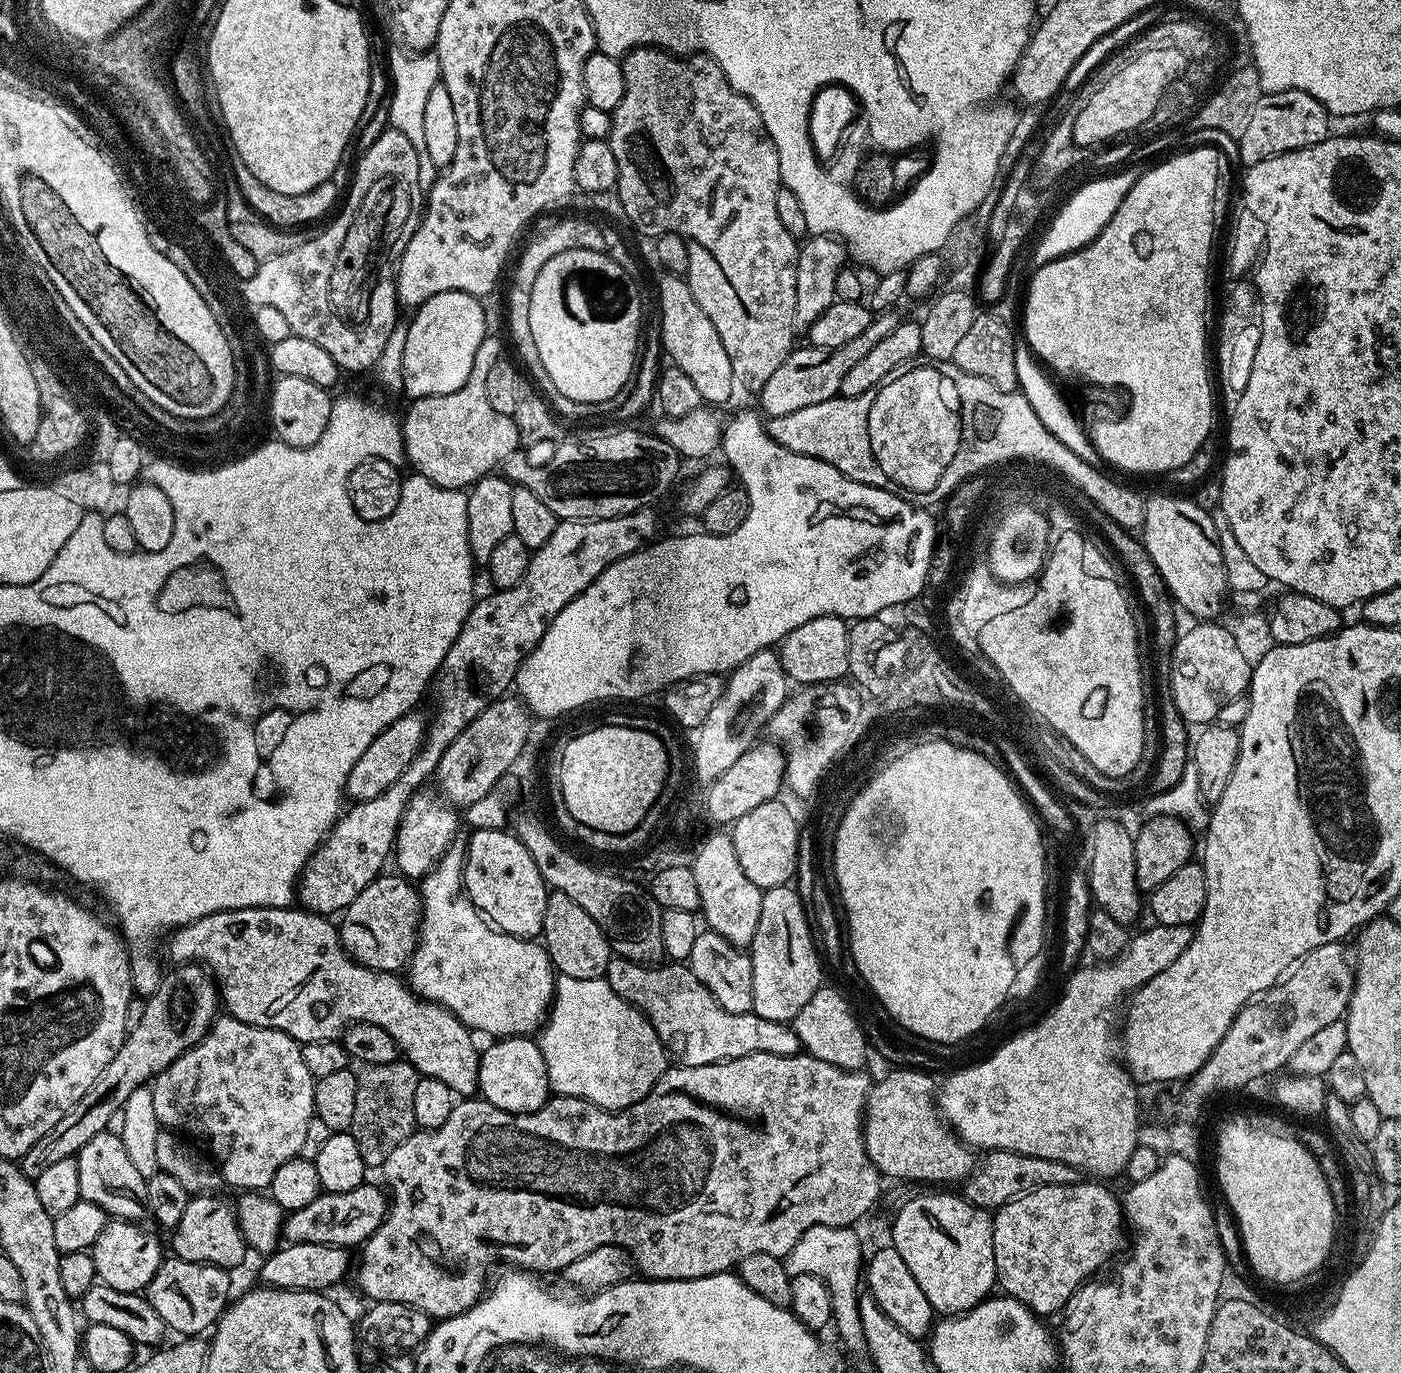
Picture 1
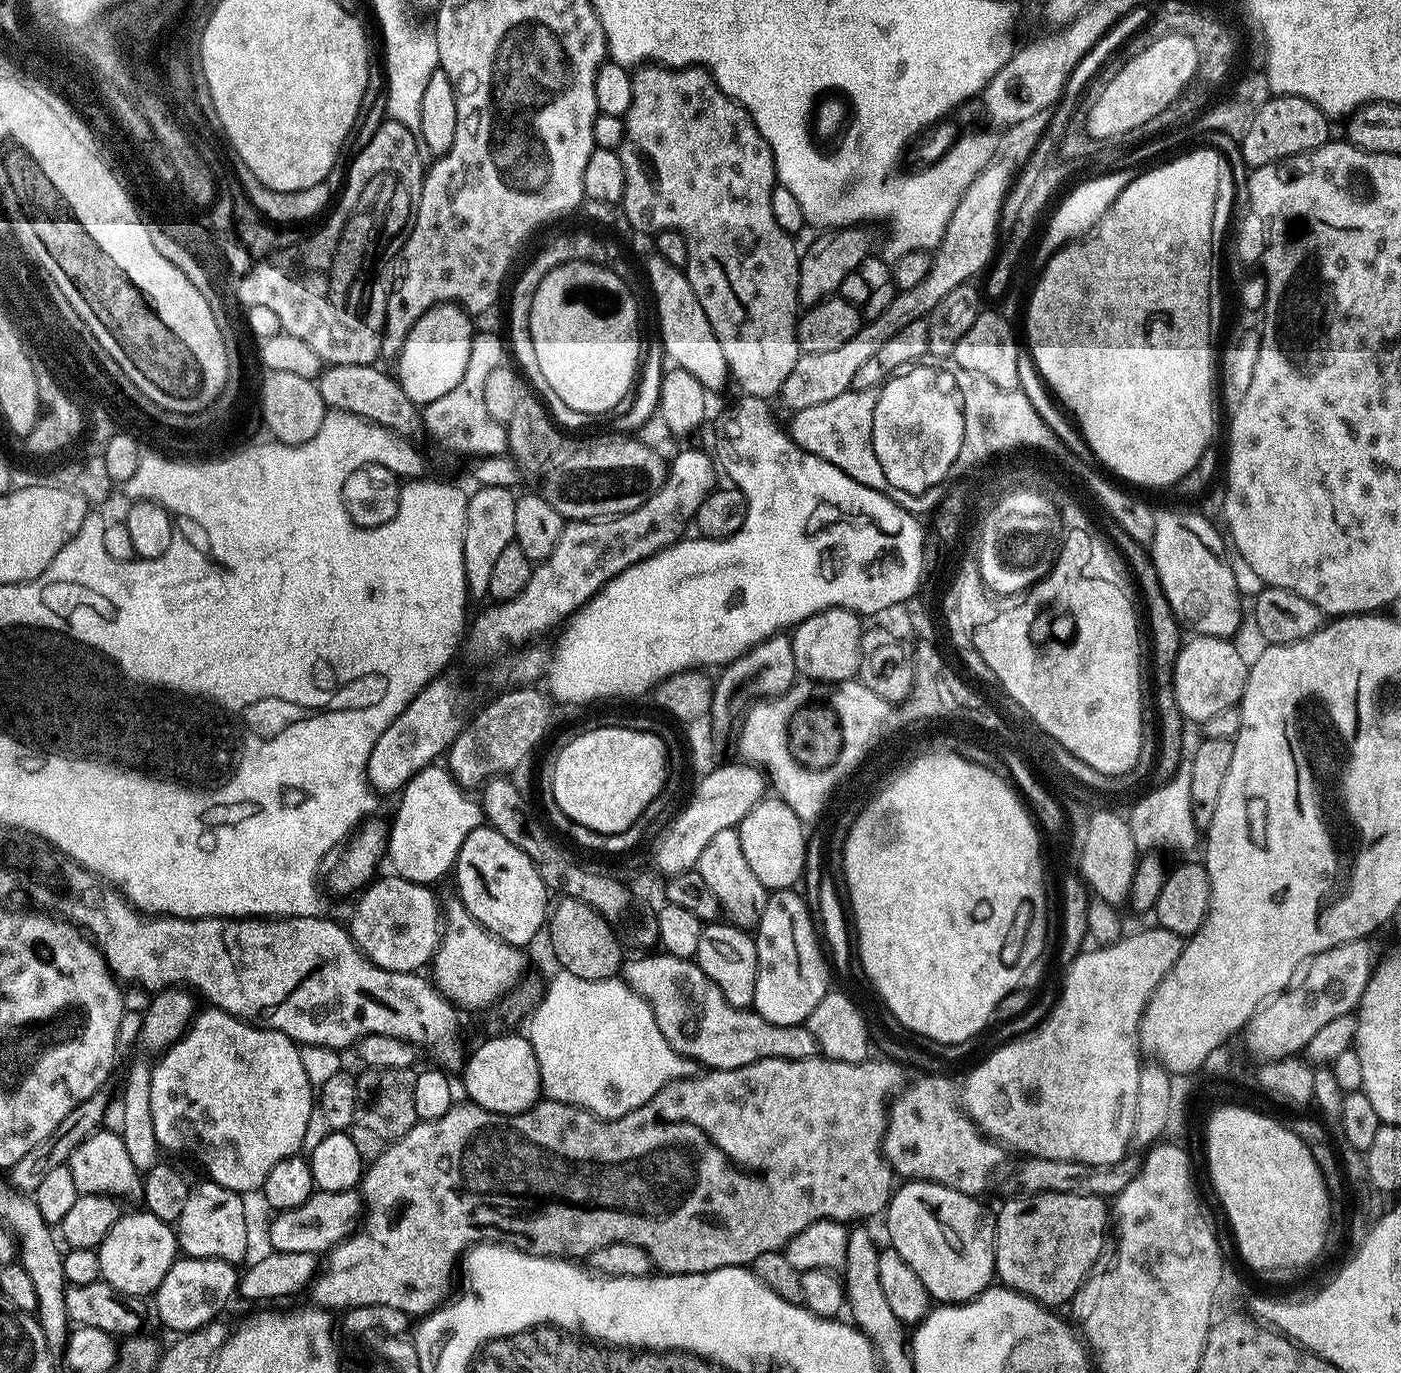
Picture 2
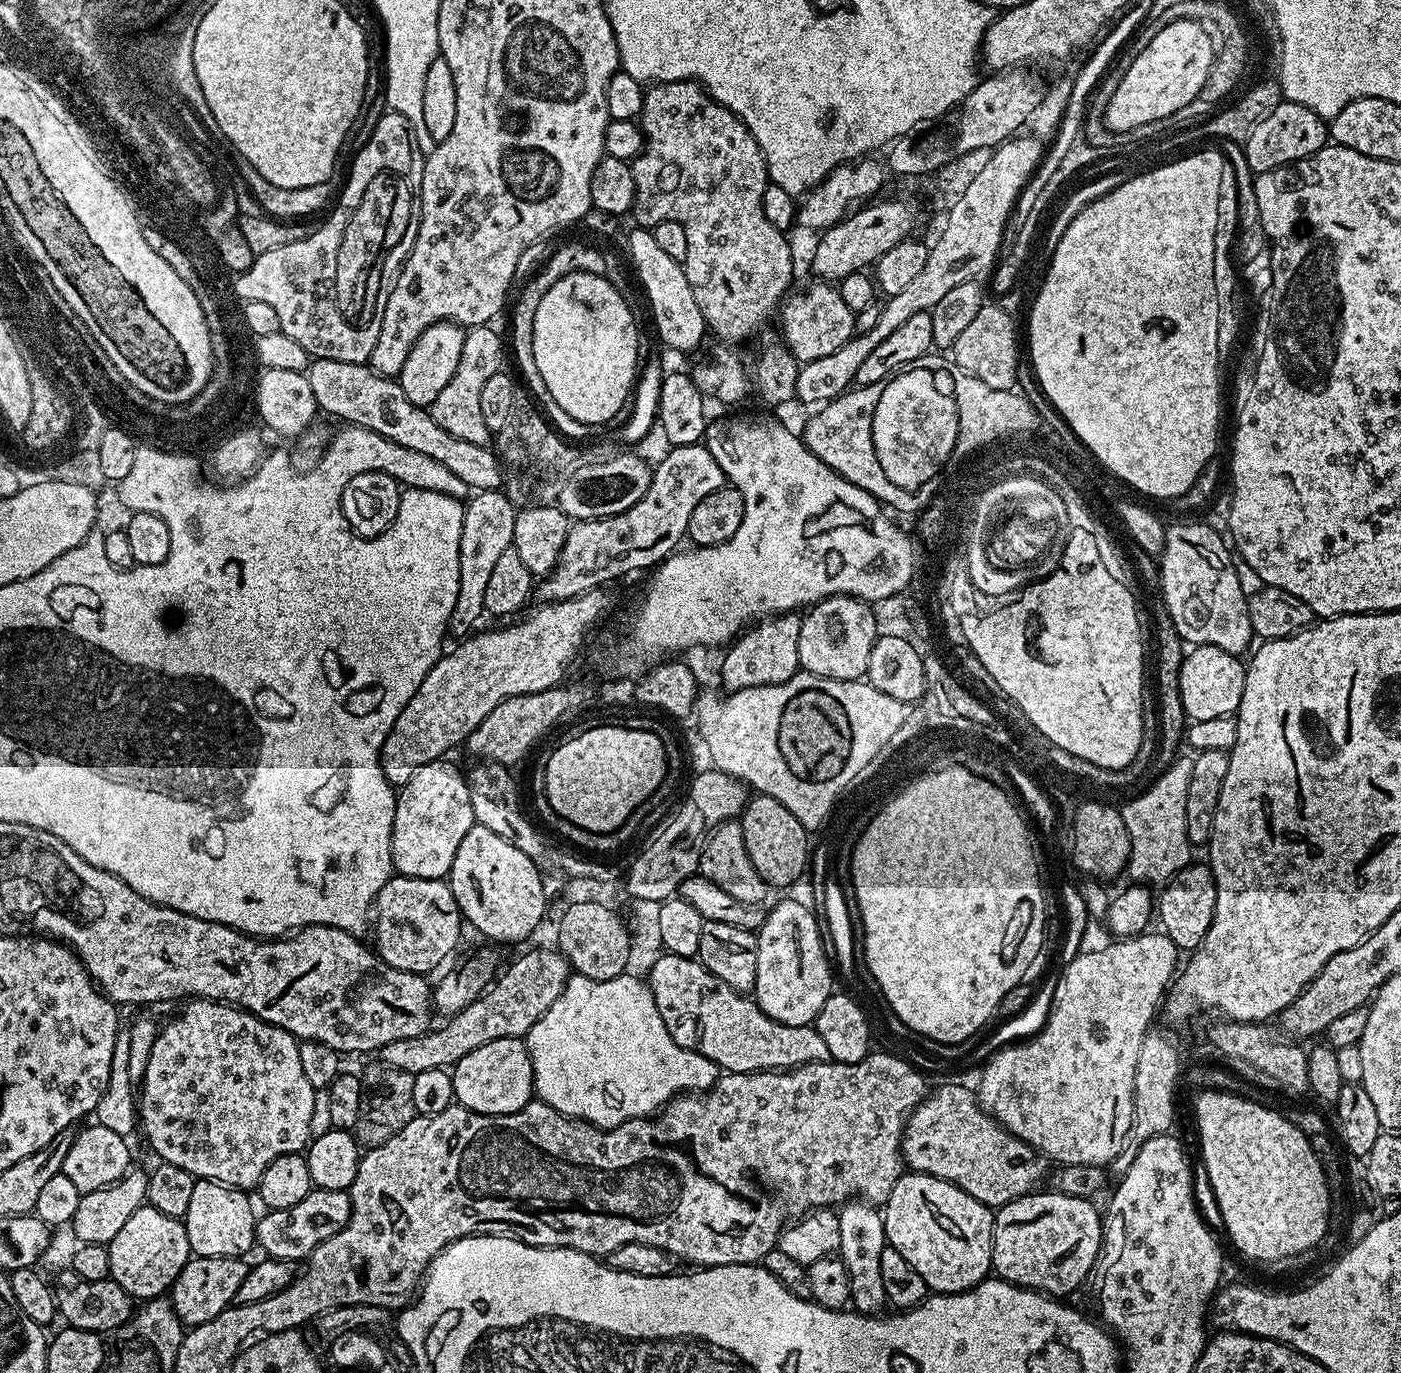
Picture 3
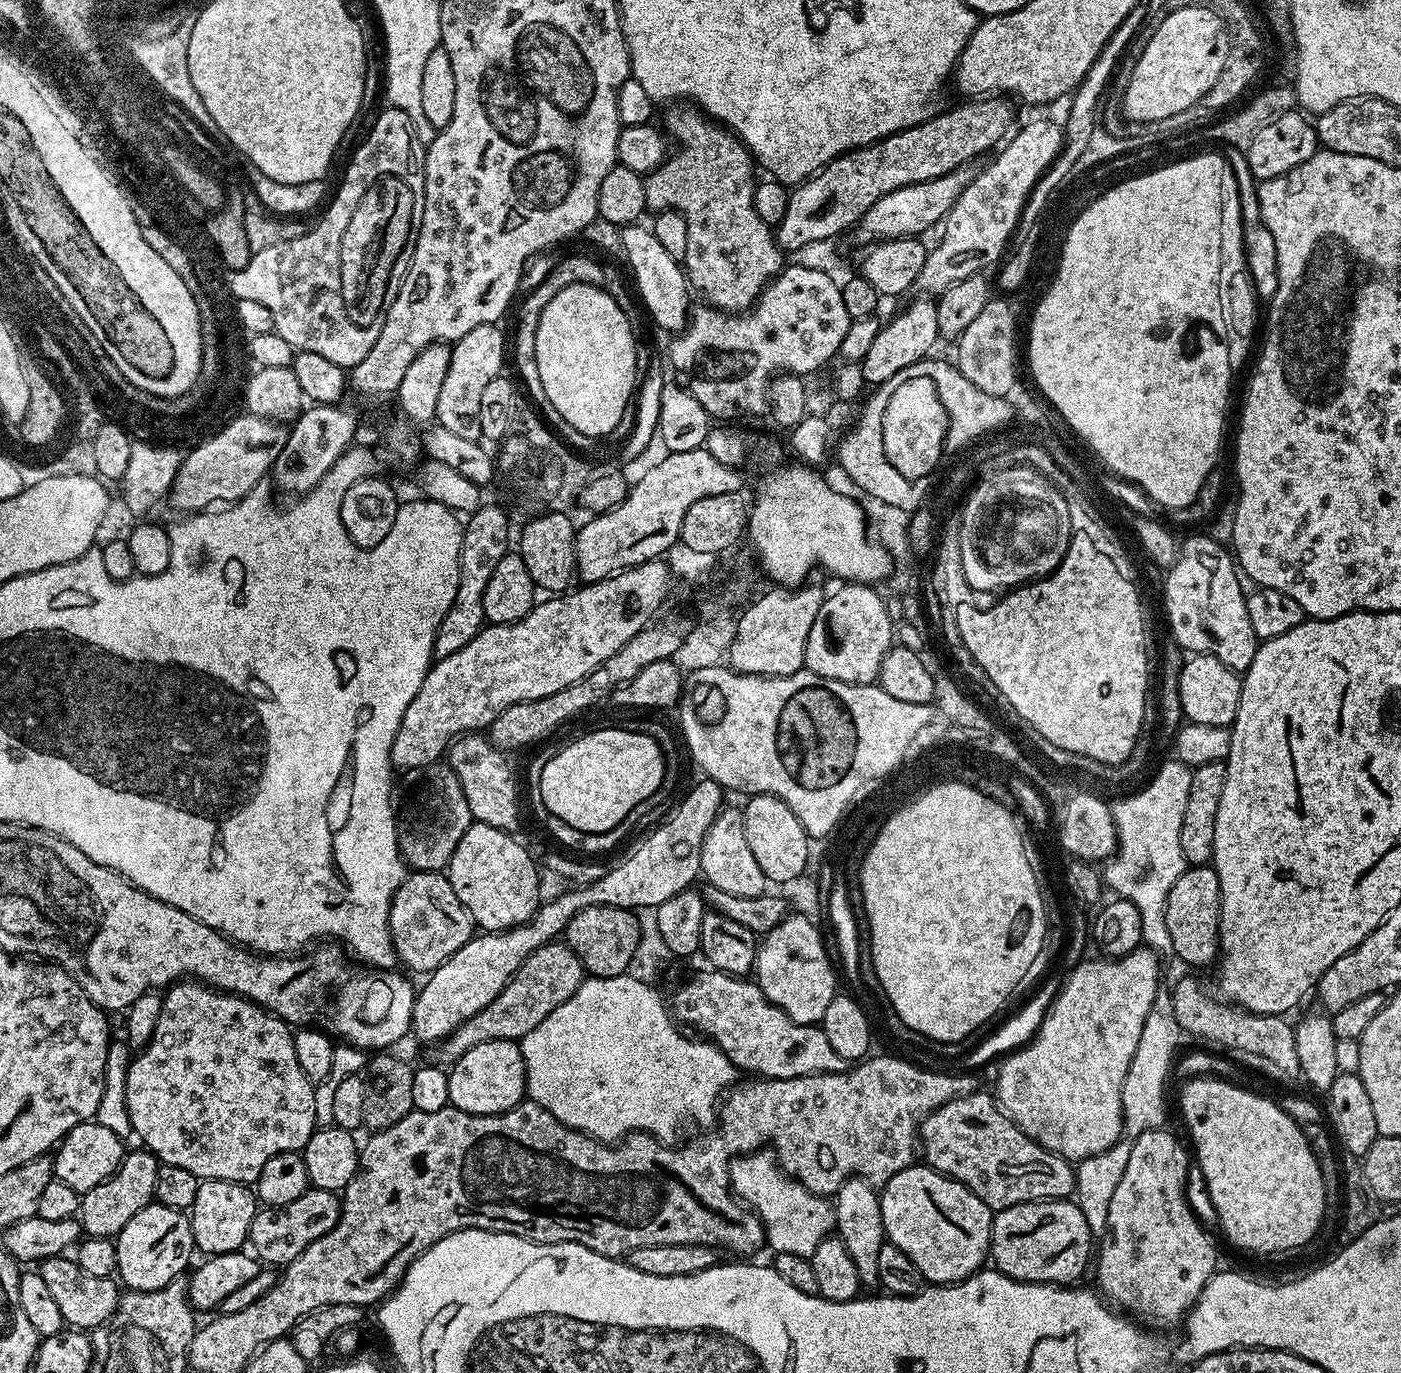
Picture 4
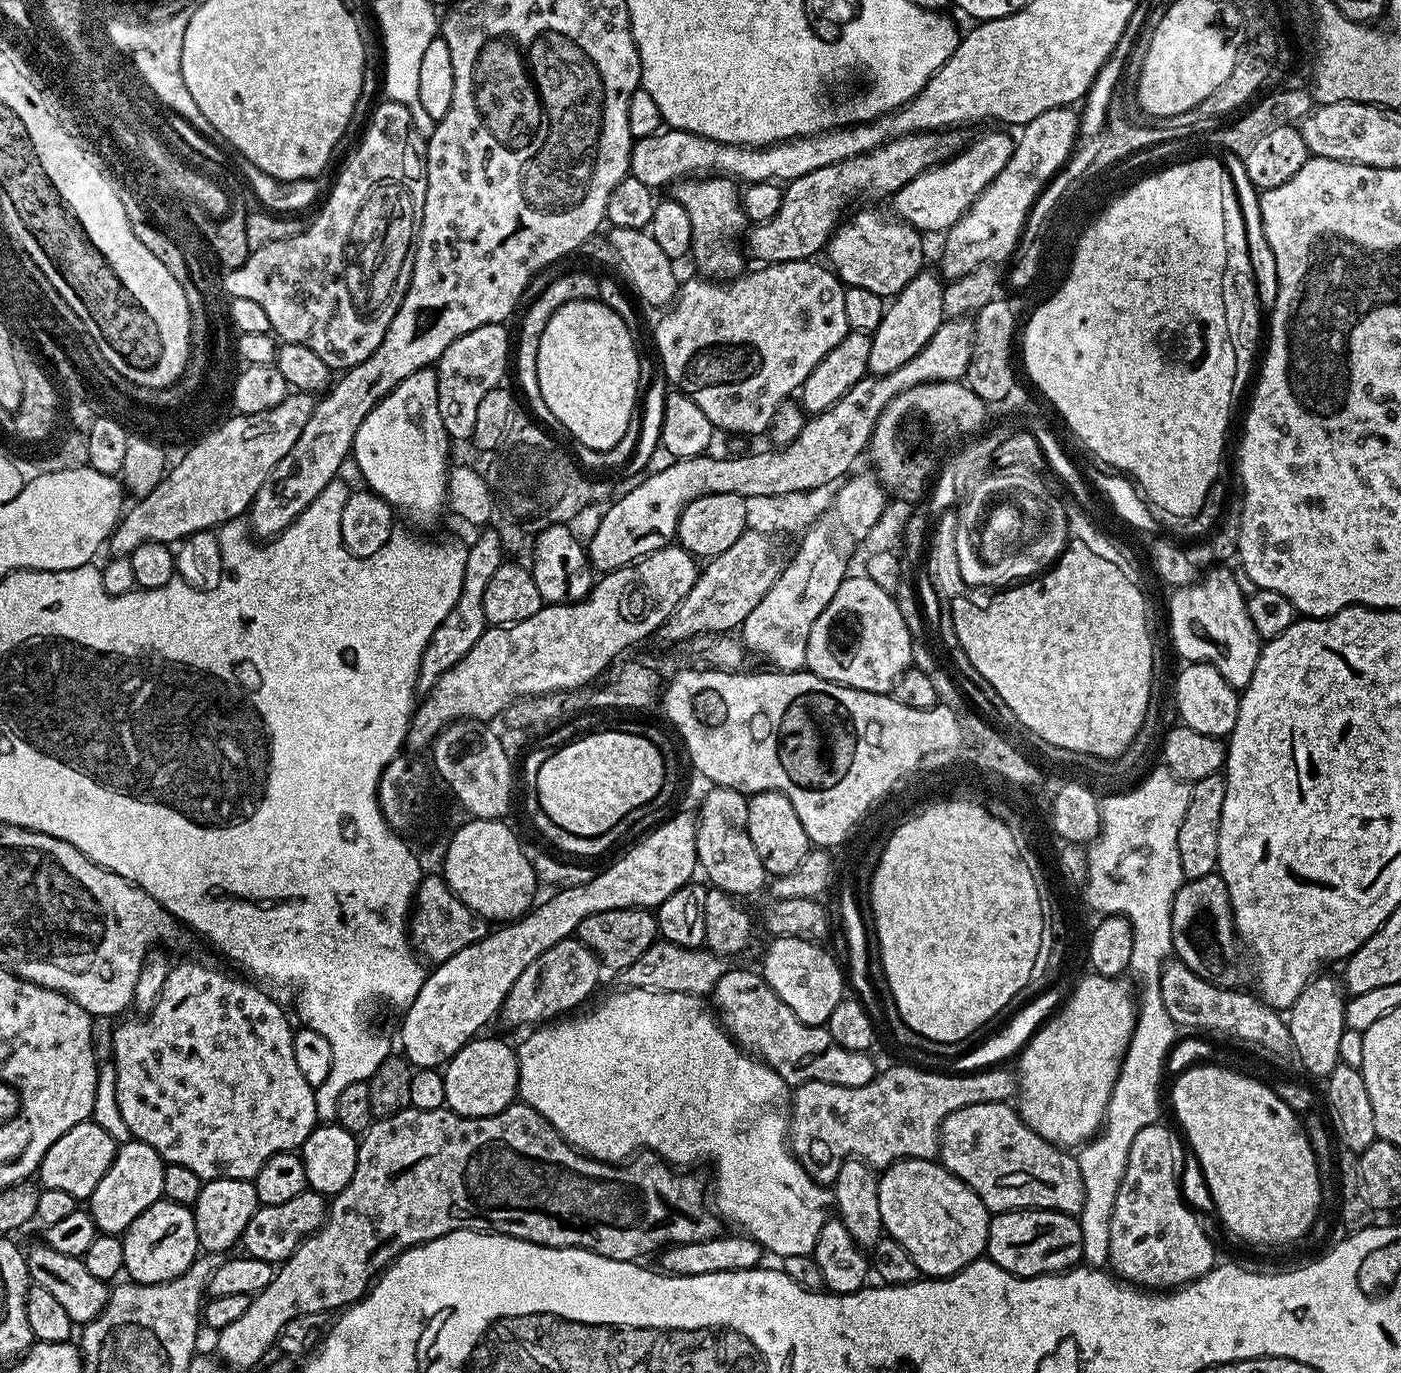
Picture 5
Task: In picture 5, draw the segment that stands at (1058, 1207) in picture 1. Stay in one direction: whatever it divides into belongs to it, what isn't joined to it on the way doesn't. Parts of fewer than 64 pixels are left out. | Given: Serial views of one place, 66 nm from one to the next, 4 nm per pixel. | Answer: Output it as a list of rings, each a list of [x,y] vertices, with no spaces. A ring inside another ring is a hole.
[[[1021,1208],[1019,1212],[998,1212],[988,1221],[988,1247],[986,1249],[987,1259],[991,1260],[1002,1270],[1006,1270],[1011,1276],[1050,1276],[1067,1272],[1069,1268],[1077,1267],[1082,1260],[1082,1230],[1080,1221],[1075,1215],[1066,1212],[1052,1212],[1049,1208]]]

